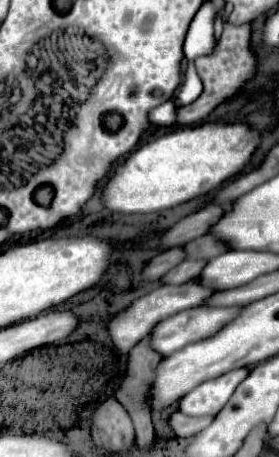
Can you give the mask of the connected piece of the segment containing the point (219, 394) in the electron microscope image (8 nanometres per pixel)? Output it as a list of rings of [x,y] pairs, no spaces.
[[[234,369],[226,375],[204,381],[194,391],[190,391],[188,395],[182,397],[180,411],[190,417],[216,415],[226,405],[226,401],[230,399],[230,395],[238,387],[238,383],[242,379],[246,379],[246,375],[248,375],[248,369]]]

